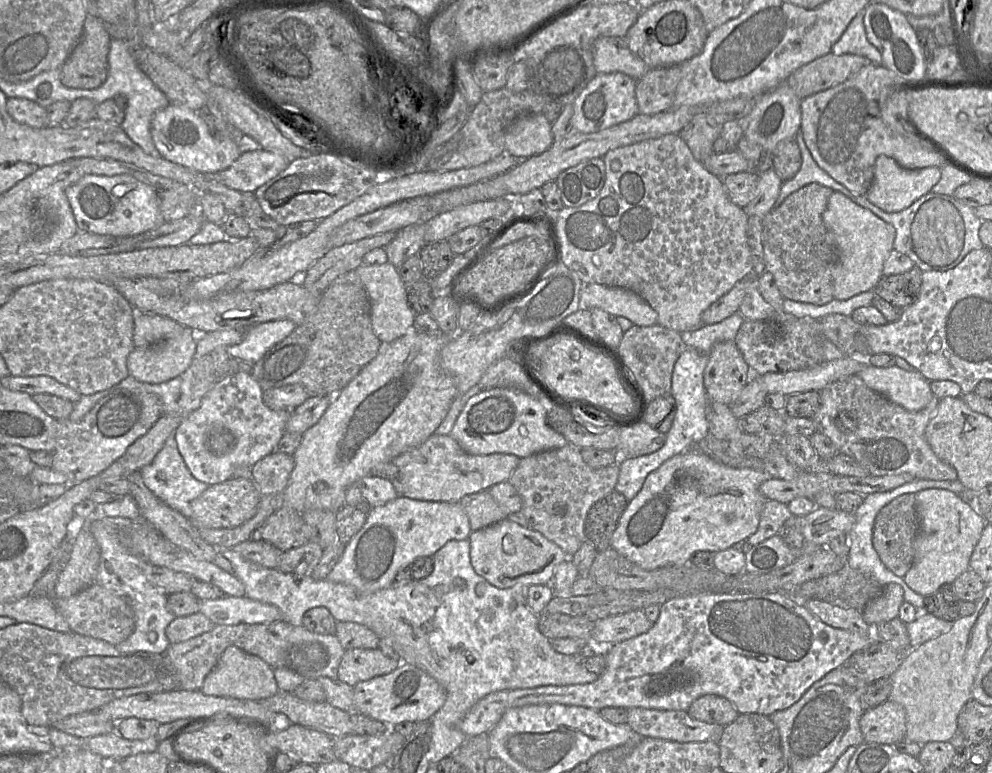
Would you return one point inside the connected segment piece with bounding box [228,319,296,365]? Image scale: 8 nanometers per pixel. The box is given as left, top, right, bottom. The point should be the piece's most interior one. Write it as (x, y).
(258, 339)

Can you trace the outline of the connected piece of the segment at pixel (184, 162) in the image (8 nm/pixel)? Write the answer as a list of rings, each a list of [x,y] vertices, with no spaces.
[[[170,103],[166,108],[156,112],[151,121],[151,135],[160,157],[182,166],[201,171],[218,172],[230,167],[242,153],[240,147],[232,139],[219,139],[209,130],[205,121],[193,110]]]

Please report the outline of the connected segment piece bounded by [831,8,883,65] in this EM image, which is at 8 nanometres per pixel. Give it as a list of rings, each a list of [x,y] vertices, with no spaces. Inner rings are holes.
[[[865,8],[852,19],[839,40],[832,46],[831,53],[835,55],[855,54],[868,58],[873,62],[871,64],[883,65],[882,54],[867,39],[864,13]]]

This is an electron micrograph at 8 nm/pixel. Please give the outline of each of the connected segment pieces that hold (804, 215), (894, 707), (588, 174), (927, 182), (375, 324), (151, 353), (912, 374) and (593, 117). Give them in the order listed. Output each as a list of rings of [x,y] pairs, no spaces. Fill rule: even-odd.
[[[810,183],[790,194],[762,219],[765,270],[773,275],[783,298],[817,305],[834,299],[836,254],[823,223],[823,214],[833,192],[824,185]]]
[[[888,699],[865,710],[859,725],[864,742],[896,745],[906,735],[906,711],[902,705]]]
[[[592,158],[561,172],[555,182],[564,207],[576,208],[601,192],[606,178],[603,158]]]
[[[880,155],[876,159],[874,177],[865,196],[869,202],[887,213],[900,212],[923,195],[931,192],[932,187],[940,180],[940,177],[940,167],[904,169],[894,159]]]
[[[391,263],[380,265],[363,265],[356,269],[371,305],[371,323],[377,338],[388,344],[413,330],[415,313],[407,301],[405,284],[402,282],[398,269]]]
[[[185,327],[178,335],[155,345],[135,348],[127,359],[129,375],[149,384],[180,377],[193,360],[198,335],[193,329]]]
[[[866,365],[856,375],[870,389],[910,412],[925,409],[934,398],[930,382],[917,370]]]
[[[597,73],[573,102],[572,127],[581,133],[594,133],[636,116],[636,81],[623,73]]]

